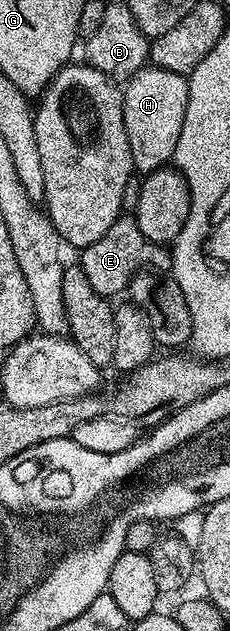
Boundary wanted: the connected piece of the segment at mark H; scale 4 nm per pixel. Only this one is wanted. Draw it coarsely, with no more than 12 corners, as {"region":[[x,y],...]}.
{"region":[[154,65],[124,86],[124,126],[142,174],[173,158],[188,78]]}

